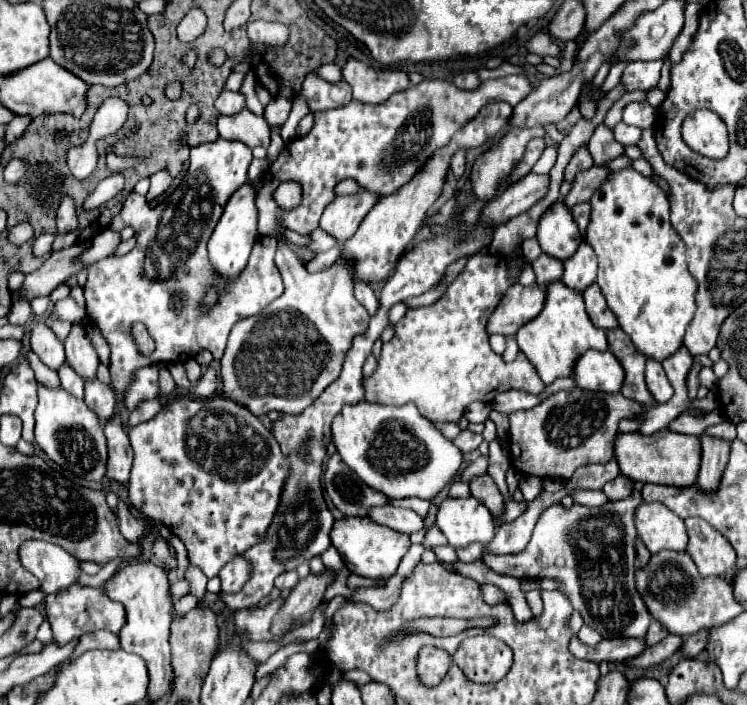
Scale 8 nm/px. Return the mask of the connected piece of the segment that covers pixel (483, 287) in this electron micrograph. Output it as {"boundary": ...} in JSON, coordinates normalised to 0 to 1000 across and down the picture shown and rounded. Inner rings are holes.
{"boundary":[[[636,362],[625,367],[622,382],[614,393],[598,407],[598,413],[574,435],[548,438],[542,450],[529,461],[529,475],[521,487],[513,489],[513,498],[505,512],[505,523],[497,535],[486,535],[489,566],[494,572],[513,574],[542,574],[556,572],[566,591],[577,597],[614,597],[625,574],[633,569],[657,572],[668,557],[681,552],[700,552],[708,557],[722,557],[730,546],[722,540],[716,521],[700,501],[687,515],[676,515],[671,504],[660,501],[652,484],[649,458],[657,441],[671,427],[673,416],[687,404],[684,399],[684,373],[663,362]]]}

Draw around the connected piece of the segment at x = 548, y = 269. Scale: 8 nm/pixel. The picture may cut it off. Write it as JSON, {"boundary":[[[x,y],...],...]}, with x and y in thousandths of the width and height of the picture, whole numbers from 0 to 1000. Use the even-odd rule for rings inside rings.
{"boundary":[[[724,359],[714,373],[711,373],[716,390],[719,390],[719,401],[722,404],[735,404],[740,399],[748,399],[754,390],[754,370],[735,365],[732,359]]]}

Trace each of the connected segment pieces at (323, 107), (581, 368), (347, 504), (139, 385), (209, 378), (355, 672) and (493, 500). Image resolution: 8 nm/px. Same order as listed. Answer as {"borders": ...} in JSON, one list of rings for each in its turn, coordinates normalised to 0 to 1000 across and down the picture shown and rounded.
{"borders":[[[[414,101],[408,106],[400,138],[408,138],[411,152],[419,160],[424,160],[424,157],[438,157],[465,149],[470,143],[470,123],[462,115],[454,115],[448,121],[438,118],[422,101]]],[[[791,495],[775,506],[764,535],[775,552],[821,557],[829,555],[834,543],[834,521],[818,498],[802,501],[799,495]]],[[[451,643],[443,645],[435,674],[432,691],[440,699],[446,716],[459,730],[491,733],[494,722],[521,716],[521,705],[491,691],[459,654]]],[[[197,518],[181,526],[181,535],[175,538],[175,546],[170,549],[167,557],[167,574],[173,583],[189,569],[189,566],[207,566],[210,563],[210,532],[213,532],[213,518]]],[[[280,521],[265,540],[260,557],[270,565],[282,565],[290,550],[290,543],[293,543],[293,532],[285,522]]],[[[471,949],[463,952],[461,953],[459,960],[462,960],[462,963],[467,963],[469,966],[478,969],[481,974],[491,969],[497,969],[498,966],[497,960],[494,960],[490,953],[481,949]]],[[[655,671],[633,677],[628,682],[628,691],[631,691],[631,702],[639,711],[644,711],[663,733],[668,733],[673,728],[673,705],[671,705],[671,699]]]]}

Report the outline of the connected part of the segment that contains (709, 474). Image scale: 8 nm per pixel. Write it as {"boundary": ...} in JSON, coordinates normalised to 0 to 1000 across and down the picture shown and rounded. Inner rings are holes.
{"boundary":[[[941,614],[938,620],[938,668],[933,688],[938,696],[957,696],[965,679],[965,671],[973,660],[976,651],[976,634],[979,626],[965,623],[965,620],[952,620]]]}

